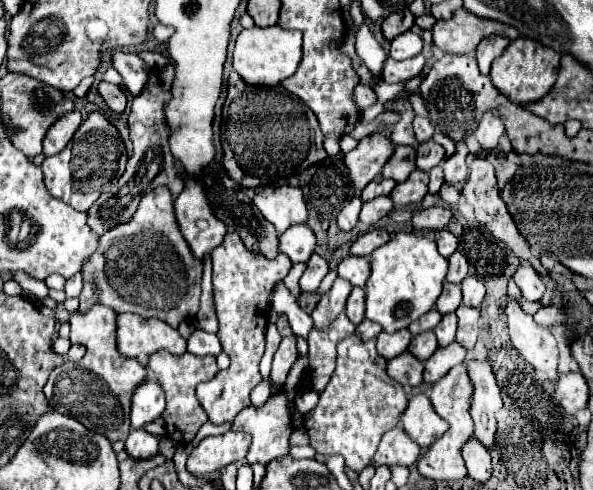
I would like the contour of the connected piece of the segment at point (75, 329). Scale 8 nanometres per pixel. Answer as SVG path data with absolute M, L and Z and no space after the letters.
M97 303L87 313L71 313L69 323L69 339L85 345L87 353L79 363L63 363L55 367L43 393L53 409L61 409L67 415L73 413L79 423L83 423L91 431L105 435L111 441L125 441L131 431L131 397L135 387L139 387L147 379L147 369L137 359L127 359L117 351L117 313L113 309Z

